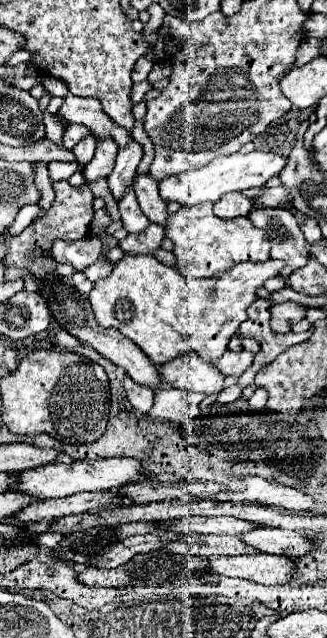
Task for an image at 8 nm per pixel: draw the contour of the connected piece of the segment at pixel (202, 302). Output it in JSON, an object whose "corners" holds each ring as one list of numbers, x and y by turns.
{"corners":[[125,255,113,267,109,277,99,279,93,285,89,303,101,327,119,329,127,339,139,345,155,365,169,363,169,359,185,355,189,351,197,353,205,361,215,361,227,351,227,343,233,335,237,335,239,325,247,319,247,307,257,299,257,287,261,287,267,279,277,277,277,271,281,267,281,261,269,259,265,263,239,263,231,271,225,271,213,279,189,279,181,275,177,267,159,263,153,255]]}

